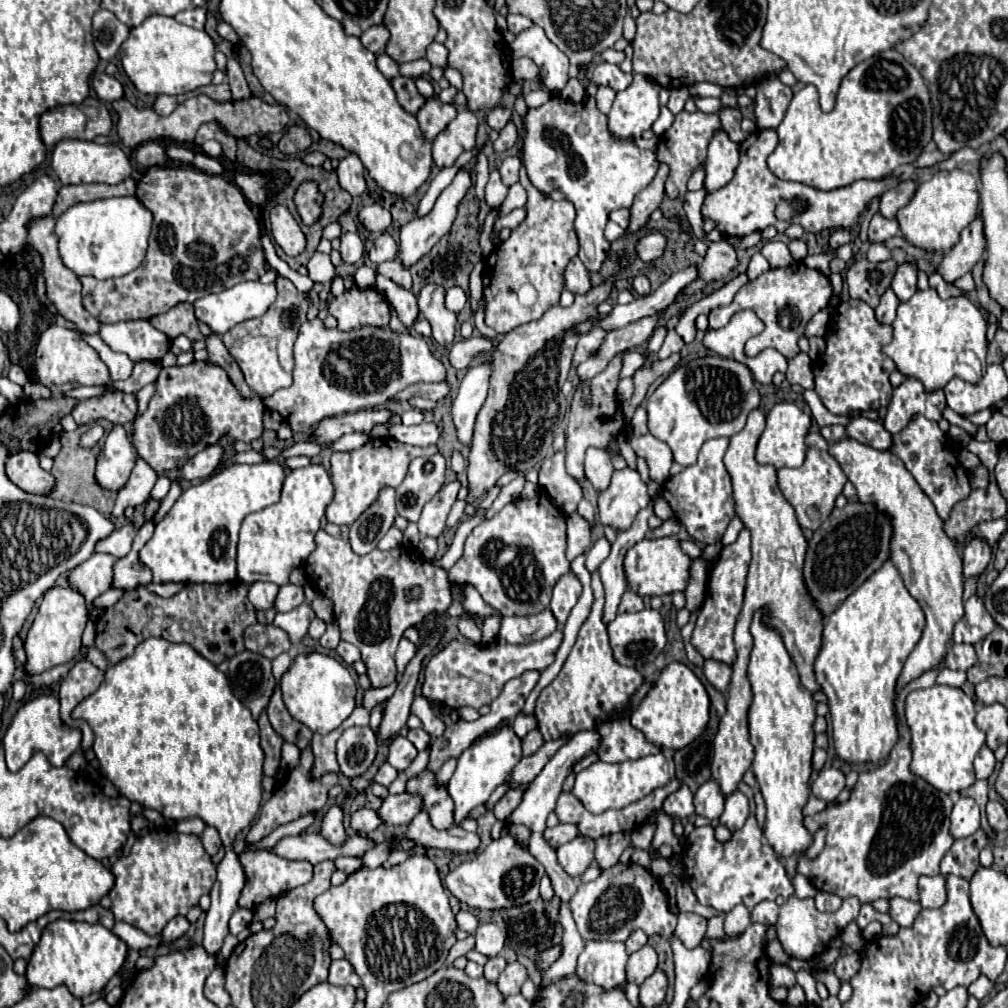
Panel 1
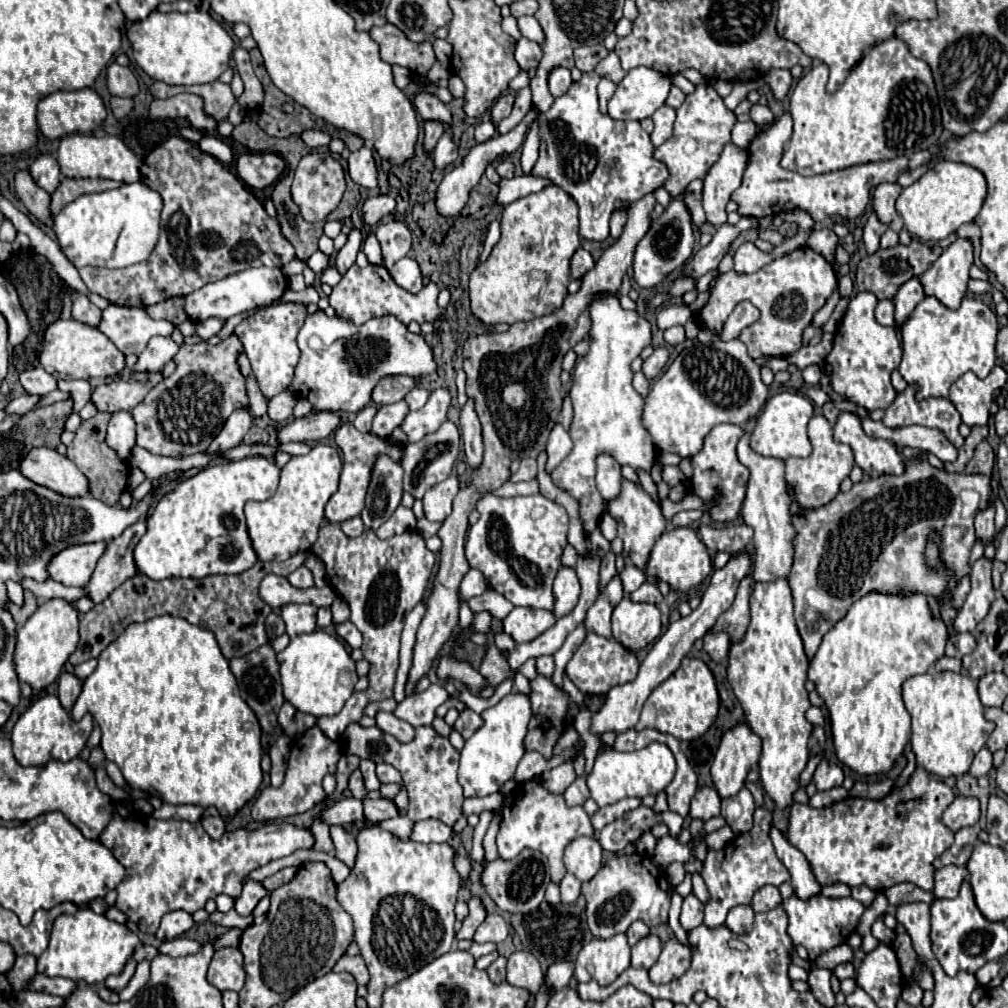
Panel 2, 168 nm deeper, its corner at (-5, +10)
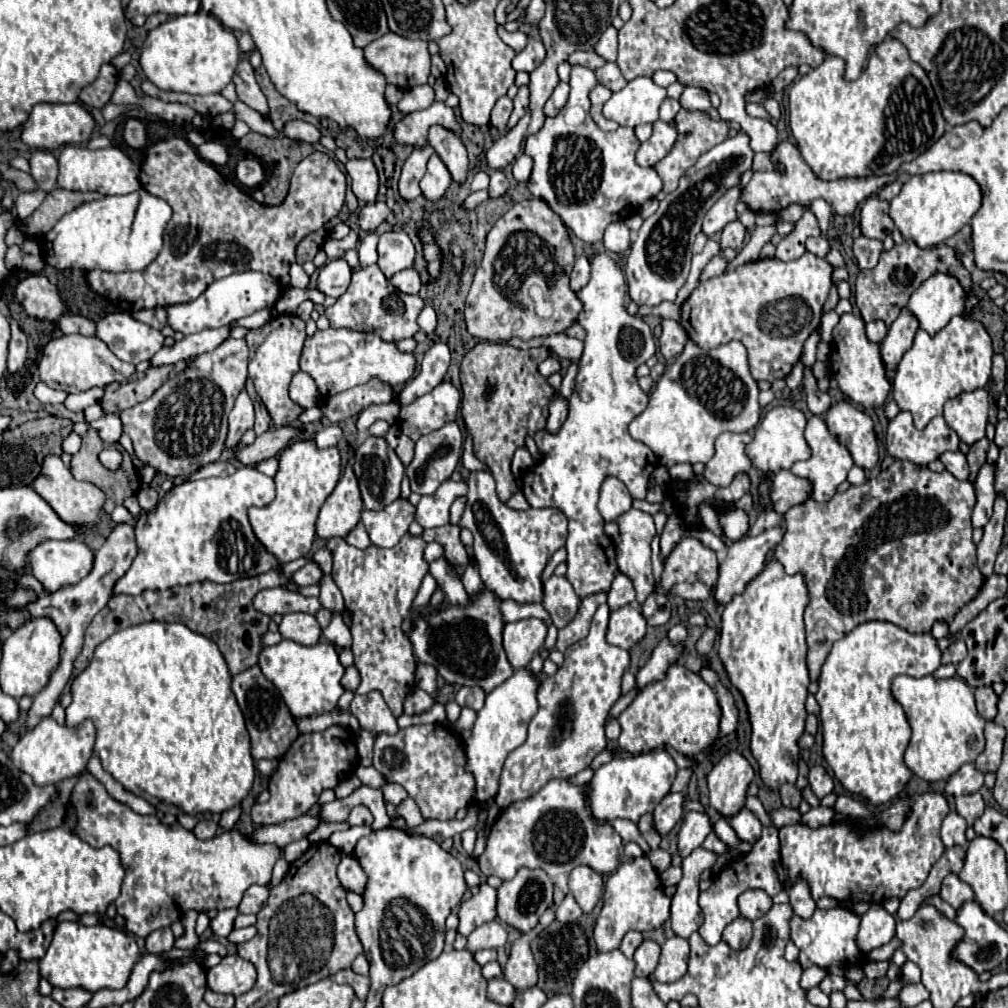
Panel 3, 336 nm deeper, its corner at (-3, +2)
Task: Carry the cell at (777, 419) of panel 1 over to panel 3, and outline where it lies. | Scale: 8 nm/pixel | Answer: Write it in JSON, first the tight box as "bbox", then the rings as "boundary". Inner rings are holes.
{"bbox":[745,405,811,473],"boundary":[[[779,405],[779,407],[769,409],[765,413],[765,417],[761,419],[761,423],[755,427],[753,441],[745,449],[753,467],[757,467],[759,471],[777,473],[779,469],[791,469],[791,465],[797,461],[805,461],[811,455],[809,445],[803,437],[805,423],[807,423],[807,419],[803,415],[803,411],[799,411],[793,405]]]}

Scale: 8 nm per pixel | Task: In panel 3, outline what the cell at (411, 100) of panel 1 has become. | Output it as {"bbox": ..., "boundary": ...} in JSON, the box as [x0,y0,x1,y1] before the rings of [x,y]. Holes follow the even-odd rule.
{"bbox":[427,125,469,183],"boundary":[[[433,125],[429,129],[427,141],[437,151],[441,161],[447,165],[451,177],[459,183],[465,181],[467,169],[469,169],[469,159],[467,159],[467,151],[465,151],[465,145],[461,143],[459,135],[441,125]]]}

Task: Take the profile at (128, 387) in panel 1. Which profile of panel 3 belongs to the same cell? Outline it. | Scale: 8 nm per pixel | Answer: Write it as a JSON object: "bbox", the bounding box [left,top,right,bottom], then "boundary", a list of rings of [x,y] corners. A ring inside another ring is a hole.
{"bbox":[149,327,229,367],"boundary":[[[229,327],[205,329],[201,333],[187,335],[183,341],[177,341],[171,347],[161,347],[149,359],[151,367],[163,367],[163,365],[173,365],[173,363],[183,361],[183,359],[195,359],[197,355],[219,347],[227,337],[229,337]]]}

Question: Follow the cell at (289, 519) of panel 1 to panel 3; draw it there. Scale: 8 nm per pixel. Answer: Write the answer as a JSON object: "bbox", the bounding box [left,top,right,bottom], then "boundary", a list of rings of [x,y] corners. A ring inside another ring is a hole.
{"bbox":[249,441,341,563],"boundary":[[[295,441],[279,455],[279,471],[273,477],[277,497],[271,505],[249,509],[249,521],[263,547],[279,561],[289,563],[305,557],[315,539],[315,521],[321,505],[333,493],[341,477],[341,457],[335,447],[317,449],[313,441]]]}

